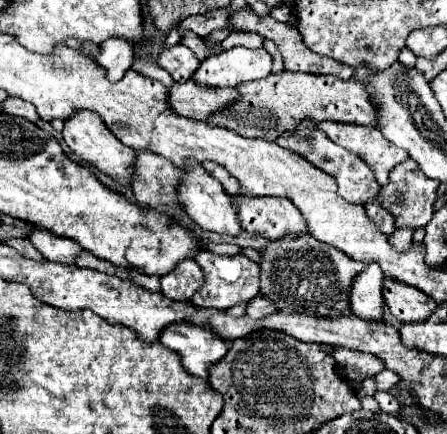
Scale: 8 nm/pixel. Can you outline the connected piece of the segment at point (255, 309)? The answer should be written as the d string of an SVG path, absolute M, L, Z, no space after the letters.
M257 295L257 297L255 297L253 301L249 301L249 305L247 305L247 315L253 317L253 319L261 319L261 317L271 315L271 313L275 313L275 311L277 311L275 301L271 301L271 299L265 297L265 295Z

